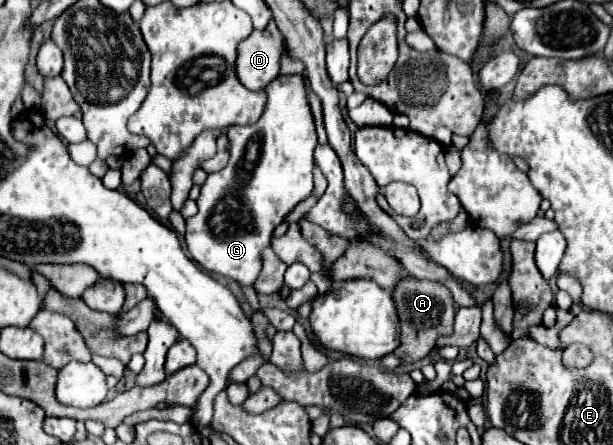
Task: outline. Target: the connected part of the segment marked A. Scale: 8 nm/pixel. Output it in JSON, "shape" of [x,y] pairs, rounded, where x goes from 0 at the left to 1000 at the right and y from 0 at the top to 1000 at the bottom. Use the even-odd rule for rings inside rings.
{"shape":[[[666,618],[659,622],[659,631],[653,631],[653,640],[646,640],[646,649],[639,649],[639,672],[646,676],[646,694],[653,703],[653,775],[643,798],[656,807],[656,820],[692,807],[711,780],[711,766],[718,757],[737,748],[744,694],[731,645],[701,627],[682,627],[675,618]]]}

